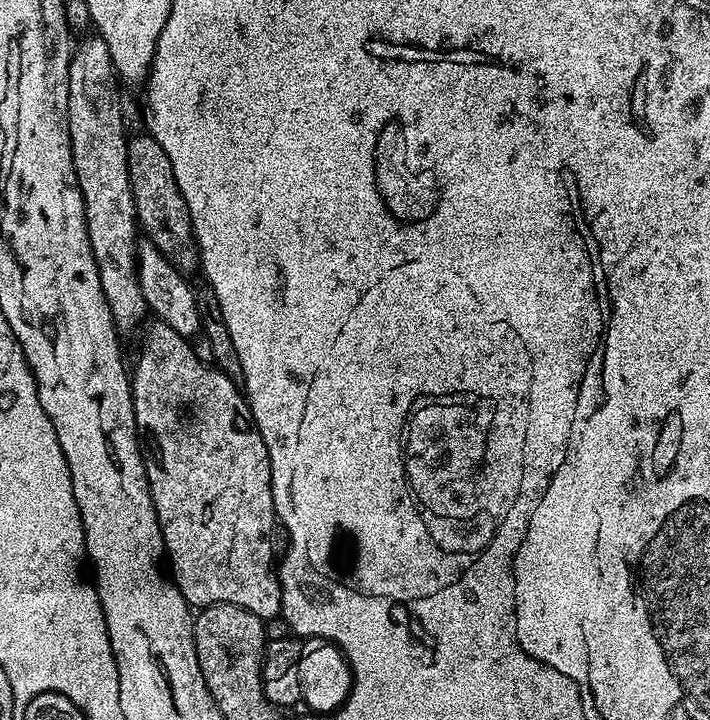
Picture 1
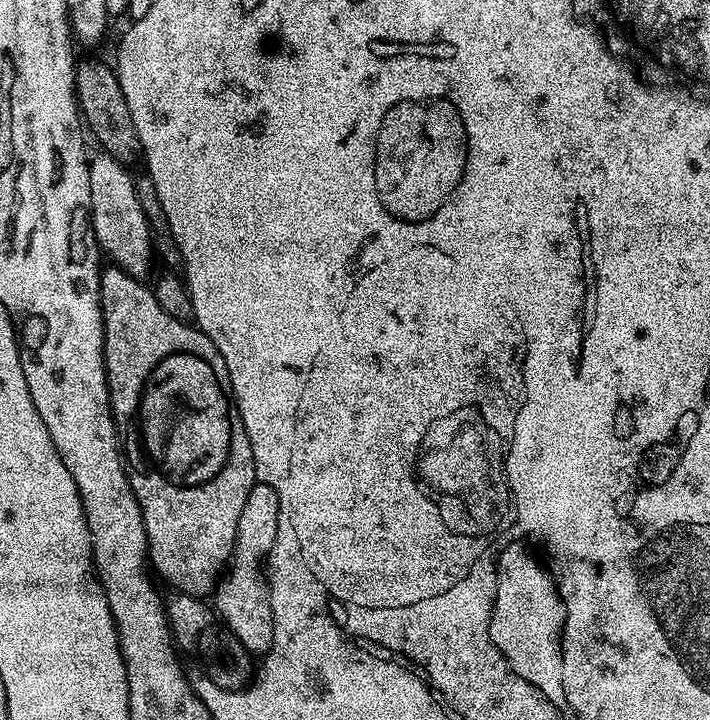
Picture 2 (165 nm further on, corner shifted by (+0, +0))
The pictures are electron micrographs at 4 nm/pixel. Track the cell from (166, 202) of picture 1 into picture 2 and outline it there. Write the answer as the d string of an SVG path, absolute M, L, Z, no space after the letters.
M81 59L76 65L76 102L80 105L80 114L91 139L93 136L100 143L99 147L121 164L131 165L131 160L135 156L137 159L140 152L140 139L115 71L100 60Z

